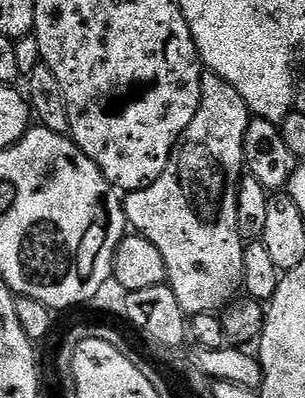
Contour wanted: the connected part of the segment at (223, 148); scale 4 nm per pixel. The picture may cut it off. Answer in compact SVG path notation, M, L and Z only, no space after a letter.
M213 73L203 74L202 96L196 117L192 117L192 125L188 125L179 139L170 164L152 186L142 191L131 191L124 199L127 224L160 249L168 285L190 317L221 312L243 290L244 242L237 229L237 197L246 162L244 133L251 118L244 97L240 97L228 81Z

